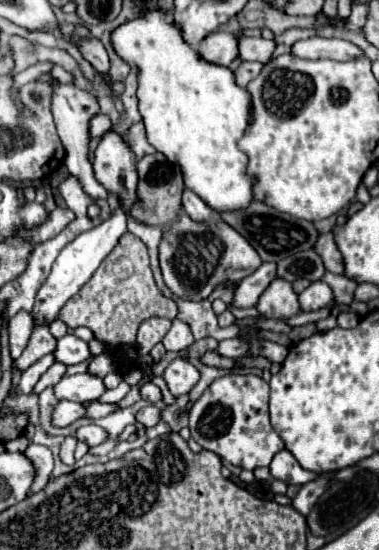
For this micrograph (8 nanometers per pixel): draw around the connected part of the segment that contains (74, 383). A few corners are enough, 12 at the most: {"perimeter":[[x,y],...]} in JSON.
{"perimeter":[[94,374],[64,376],[54,392],[58,400],[94,402],[104,380]]}

